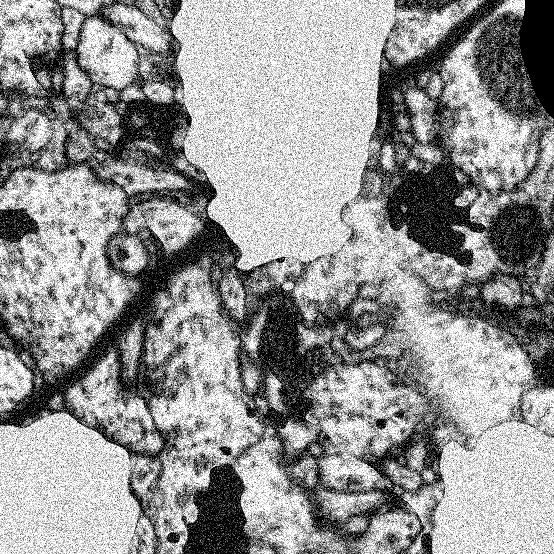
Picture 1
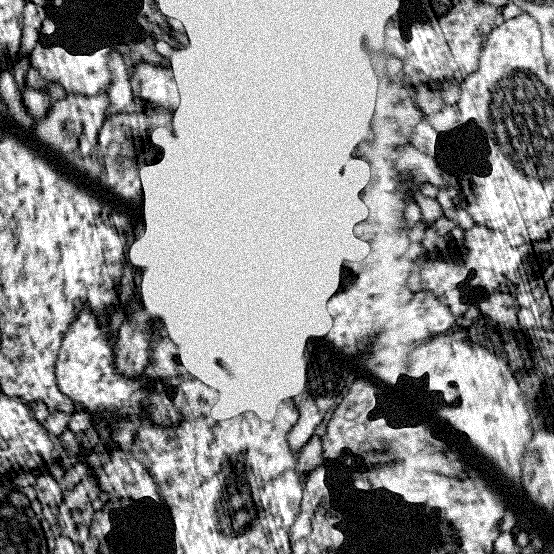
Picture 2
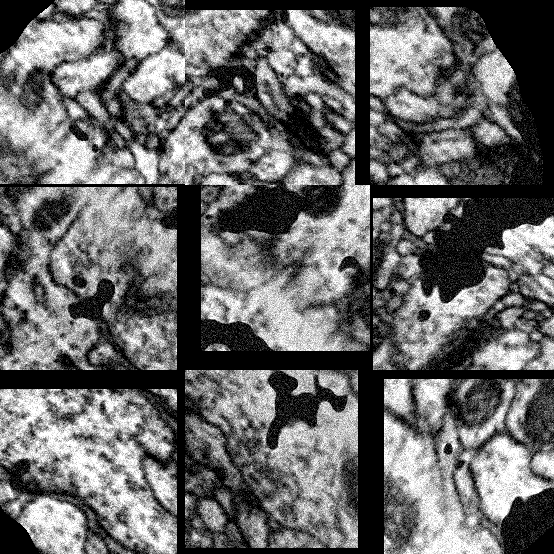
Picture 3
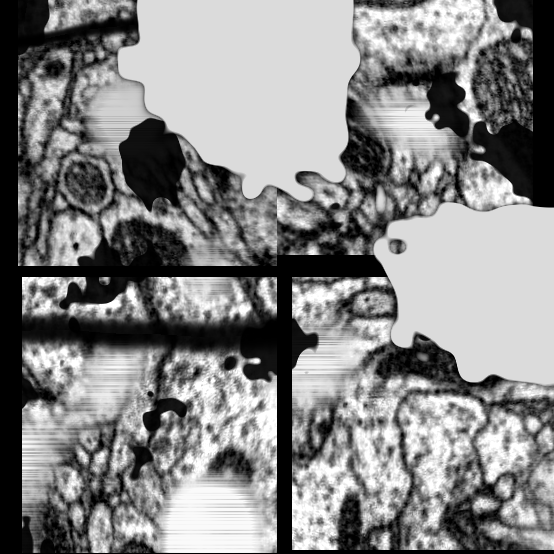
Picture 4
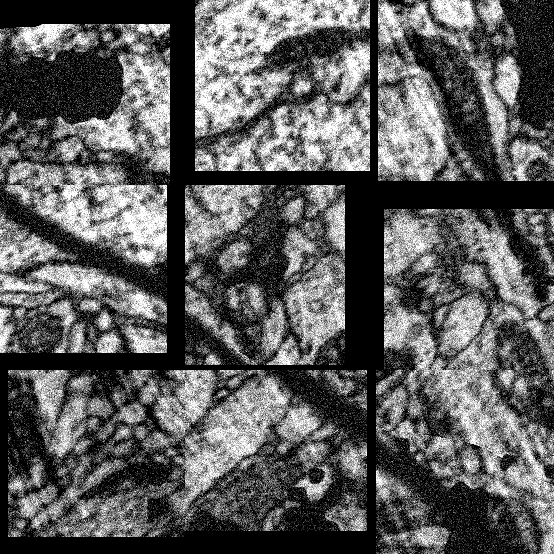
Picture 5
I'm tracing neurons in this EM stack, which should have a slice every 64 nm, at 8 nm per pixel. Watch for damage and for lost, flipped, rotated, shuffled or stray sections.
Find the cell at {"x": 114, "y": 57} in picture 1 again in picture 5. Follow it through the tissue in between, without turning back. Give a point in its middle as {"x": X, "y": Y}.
{"x": 457, "y": 11}

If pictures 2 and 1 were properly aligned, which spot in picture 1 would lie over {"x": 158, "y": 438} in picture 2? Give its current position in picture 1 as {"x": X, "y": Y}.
{"x": 141, "y": 460}

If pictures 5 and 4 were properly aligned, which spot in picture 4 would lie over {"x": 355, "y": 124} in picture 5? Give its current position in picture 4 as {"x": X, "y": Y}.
{"x": 426, "y": 484}

